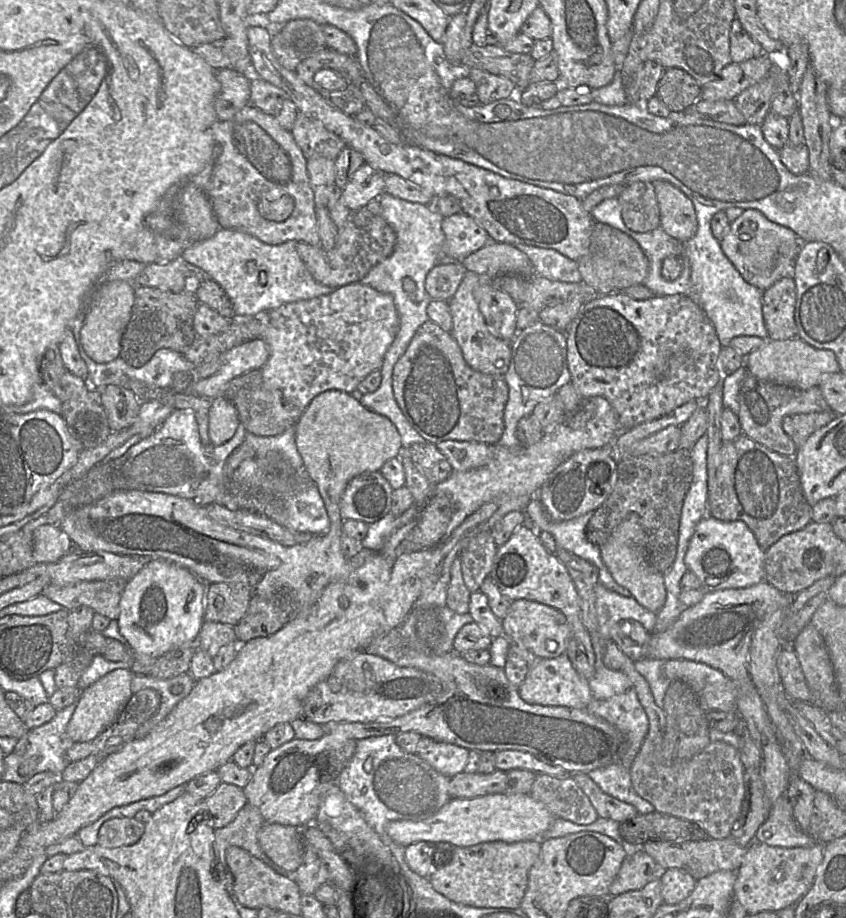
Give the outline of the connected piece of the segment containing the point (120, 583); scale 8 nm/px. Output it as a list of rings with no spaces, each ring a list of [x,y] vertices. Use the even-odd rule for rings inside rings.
[[[123,578],[81,581],[65,586],[47,585],[42,594],[67,610],[88,606],[110,620],[119,617],[120,599],[127,584]]]

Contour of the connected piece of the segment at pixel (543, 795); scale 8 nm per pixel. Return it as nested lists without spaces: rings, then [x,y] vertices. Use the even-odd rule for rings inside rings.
[[[536,774],[529,795],[543,803],[555,816],[576,824],[591,824],[598,818],[587,795],[572,775],[557,778],[549,774]]]

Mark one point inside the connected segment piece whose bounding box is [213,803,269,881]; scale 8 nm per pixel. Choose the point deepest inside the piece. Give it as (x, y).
(242, 832)

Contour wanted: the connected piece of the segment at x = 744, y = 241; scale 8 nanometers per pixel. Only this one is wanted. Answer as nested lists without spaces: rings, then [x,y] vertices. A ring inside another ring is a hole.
[[[746,209],[733,222],[720,241],[726,257],[741,274],[743,279],[762,291],[785,276],[792,276],[797,256],[803,241],[793,230],[770,221],[756,209]]]

